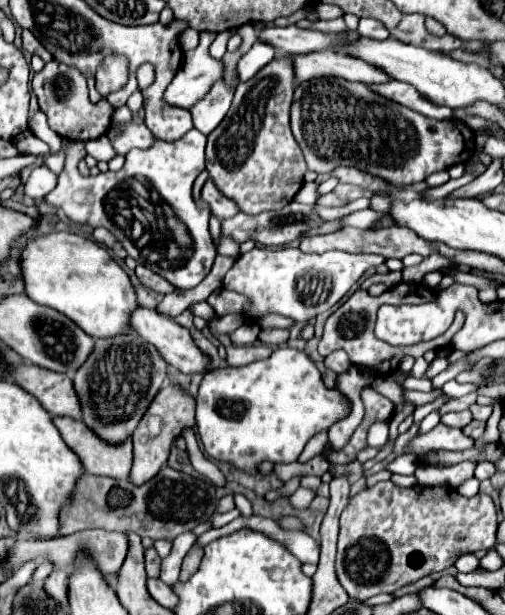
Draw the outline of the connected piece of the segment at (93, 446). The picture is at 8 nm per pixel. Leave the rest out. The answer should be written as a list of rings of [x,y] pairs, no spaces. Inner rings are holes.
[[[54,417],[52,421],[60,431],[64,443],[78,455],[86,473],[126,479],[132,467],[132,441],[110,445],[98,439],[82,421],[68,417]]]

